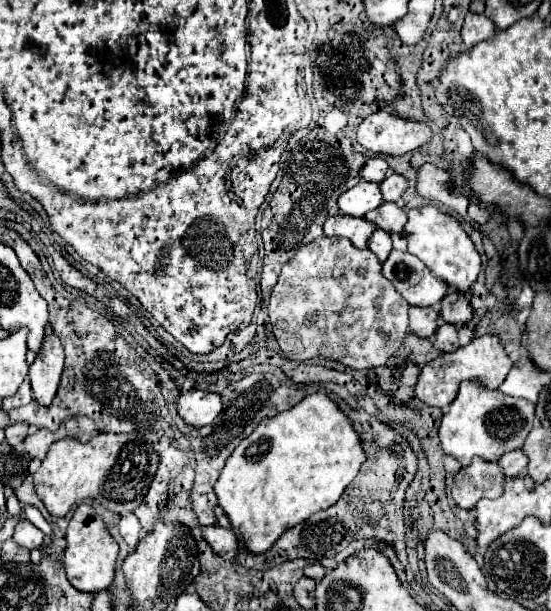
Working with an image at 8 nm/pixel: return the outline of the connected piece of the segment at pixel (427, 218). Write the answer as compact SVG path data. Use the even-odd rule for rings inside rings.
M427 204L423 208L413 208L407 212L407 216L409 216L409 222L405 226L405 238L409 242L407 252L417 256L437 278L445 280L449 286L467 292L477 280L477 274L481 270L481 258L469 234L463 230L461 222L455 216L441 212L433 204Z

